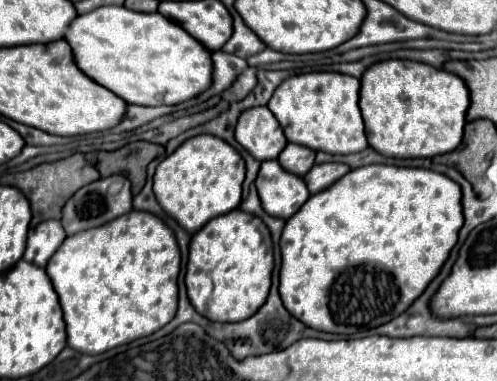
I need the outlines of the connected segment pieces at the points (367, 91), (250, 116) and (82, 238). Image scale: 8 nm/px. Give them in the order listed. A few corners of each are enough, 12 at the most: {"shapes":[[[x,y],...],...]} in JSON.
{"shapes":[[[419,61],[361,79],[369,145],[435,157],[461,143],[463,79]],[[267,107],[239,117],[235,139],[259,161],[277,159],[285,133]],[[133,209],[45,271],[67,343],[97,355],[177,313],[181,251]]]}

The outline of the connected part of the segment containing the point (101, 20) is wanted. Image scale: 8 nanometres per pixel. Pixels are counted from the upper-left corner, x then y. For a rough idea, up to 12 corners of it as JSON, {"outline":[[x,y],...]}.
{"outline":[[159,13],[77,15],[75,65],[129,105],[211,85],[211,51]]}

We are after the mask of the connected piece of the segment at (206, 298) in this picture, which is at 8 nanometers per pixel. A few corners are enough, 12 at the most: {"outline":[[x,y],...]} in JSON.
{"outline":[[241,209],[191,239],[187,295],[211,321],[251,317],[273,273],[269,227]]}

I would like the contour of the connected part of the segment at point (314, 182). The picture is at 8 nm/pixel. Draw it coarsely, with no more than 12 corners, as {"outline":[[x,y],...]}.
{"outline":[[345,163],[313,165],[303,179],[311,193],[341,179]]}

